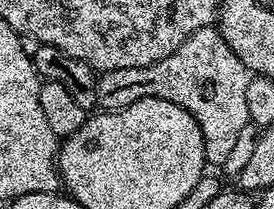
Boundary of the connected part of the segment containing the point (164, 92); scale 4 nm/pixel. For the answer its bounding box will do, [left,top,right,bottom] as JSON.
[96,26,250,163]

